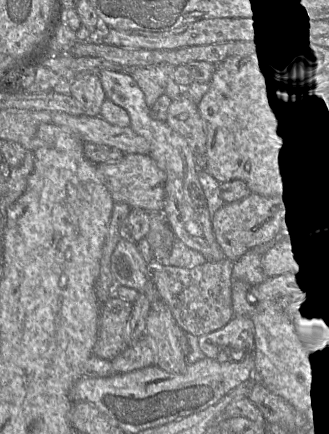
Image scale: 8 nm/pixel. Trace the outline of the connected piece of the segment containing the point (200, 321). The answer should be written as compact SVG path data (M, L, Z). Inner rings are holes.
M228 259L206 262L192 269L155 264L153 270L150 269L150 274L160 298L171 310L179 327L199 338L223 328L235 316L232 308L233 266L234 262Z

